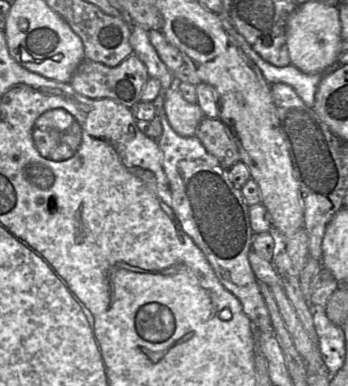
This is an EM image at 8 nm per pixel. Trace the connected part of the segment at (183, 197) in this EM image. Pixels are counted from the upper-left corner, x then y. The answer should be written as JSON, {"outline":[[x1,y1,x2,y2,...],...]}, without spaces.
{"outline":[[133,24,130,44,133,54,146,65,150,77,155,77,161,82,159,95,153,101,156,115,160,117,163,127,158,145,162,152,163,170,169,181,173,209,181,228,203,252,221,284,240,301,255,330,272,331,269,311,248,259,254,237,249,219,249,206,245,203,241,190,230,180,228,169,205,149,198,137,183,137,171,127,165,112,164,100,174,81,174,74,150,42,148,30,139,24]]}

